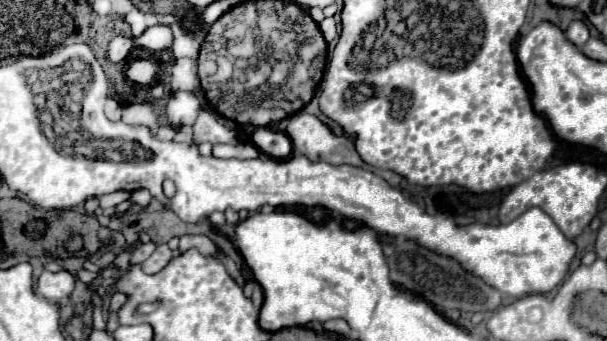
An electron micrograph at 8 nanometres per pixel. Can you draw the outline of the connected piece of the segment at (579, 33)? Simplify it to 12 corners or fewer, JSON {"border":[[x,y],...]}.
{"border":[[573,21],[567,39],[579,49],[589,41],[589,29]]}

